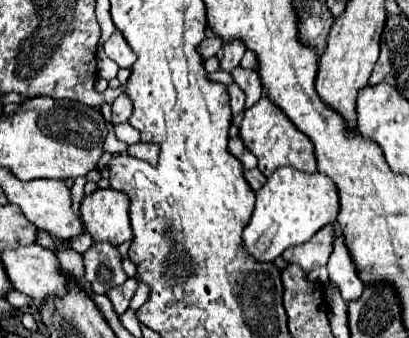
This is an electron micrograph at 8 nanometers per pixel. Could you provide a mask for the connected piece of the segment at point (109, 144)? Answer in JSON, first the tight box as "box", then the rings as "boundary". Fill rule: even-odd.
{"box":[104,122,128,154],"boundary":[[[106,122],[106,127],[109,130],[108,136],[104,140],[104,151],[111,154],[120,154],[127,151],[128,145],[120,142],[114,135],[113,125]]]}

